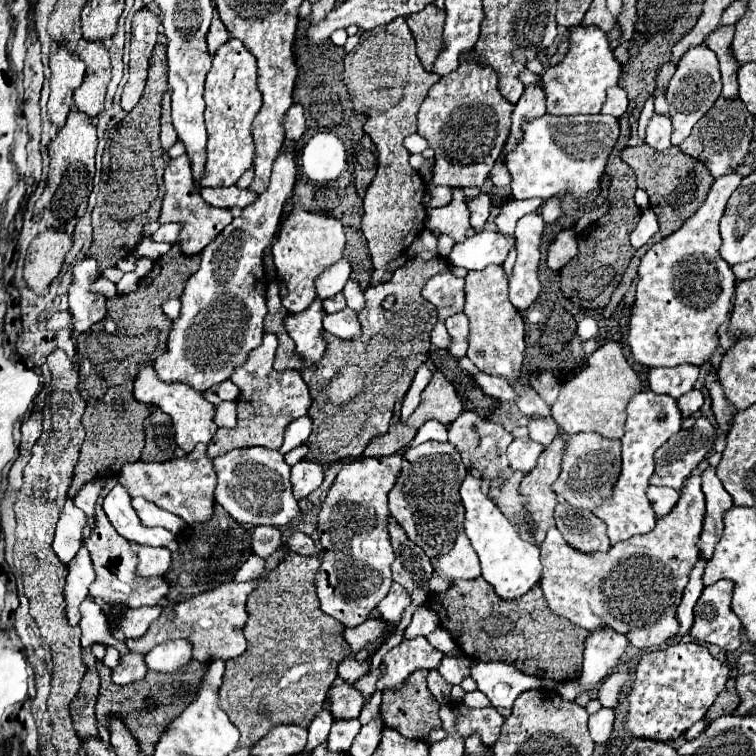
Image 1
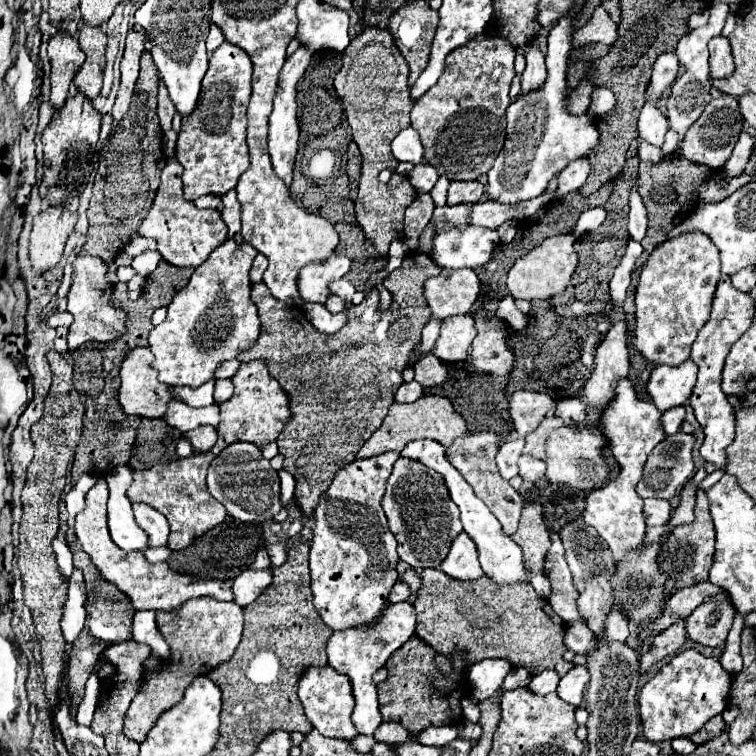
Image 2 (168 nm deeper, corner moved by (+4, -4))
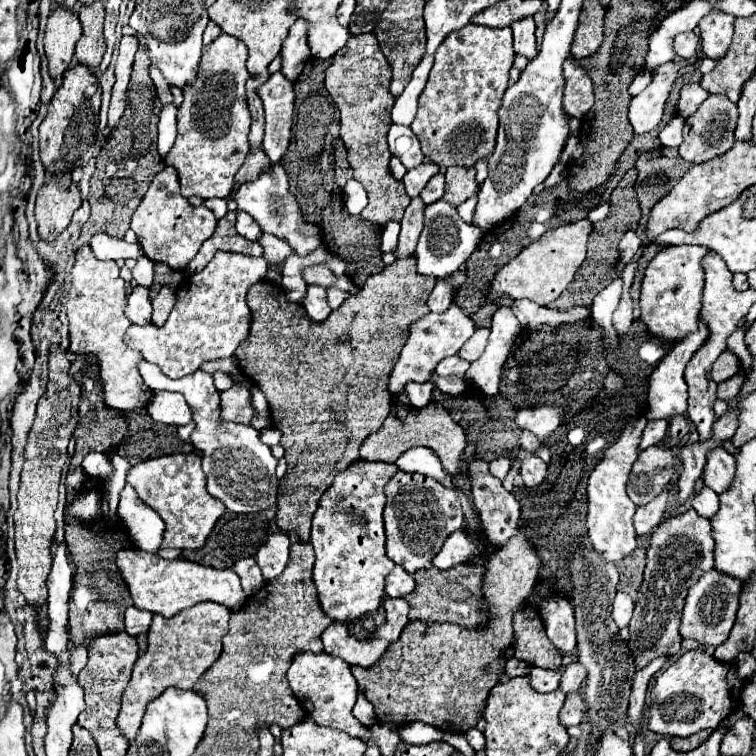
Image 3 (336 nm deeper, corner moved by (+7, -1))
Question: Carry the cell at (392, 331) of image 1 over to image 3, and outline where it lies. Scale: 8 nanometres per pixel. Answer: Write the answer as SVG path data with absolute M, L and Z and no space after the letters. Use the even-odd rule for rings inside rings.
M404 257L400 261L394 261L392 265L386 265L382 273L378 275L372 275L366 285L352 297L348 297L336 311L332 311L328 315L326 321L322 323L314 323L312 319L308 319L306 311L302 305L298 303L290 303L286 297L284 297L284 291L280 289L280 285L276 283L268 283L268 281L258 281L254 283L250 289L248 289L248 295L246 295L246 303L252 311L252 323L250 323L250 335L240 343L240 347L236 349L236 357L238 357L238 365L240 365L240 371L252 379L260 389L262 393L266 395L268 403L270 403L270 413L272 413L272 423L274 427L278 427L282 431L282 441L280 445L286 449L284 457L286 457L286 463L288 463L288 469L286 469L286 475L280 479L280 487L278 487L278 501L276 501L276 525L282 533L296 533L296 537L302 541L302 543L308 543L310 541L310 523L312 523L312 517L318 509L318 501L322 497L322 493L332 485L334 477L344 471L350 463L358 461L360 459L360 445L364 443L364 439L372 433L376 433L384 419L390 415L390 409L392 409L392 397L388 395L388 389L386 389L386 383L388 383L388 375L400 355L400 349L402 345L406 343L408 339L408 327L412 321L420 319L422 315L426 315L430 309L426 305L426 299L434 287L436 279L428 279L428 277L422 277L422 275L416 275L416 259L414 257Z

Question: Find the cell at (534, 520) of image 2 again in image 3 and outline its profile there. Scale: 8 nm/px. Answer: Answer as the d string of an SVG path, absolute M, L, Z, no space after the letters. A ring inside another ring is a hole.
M518 533L514 535L504 547L500 547L490 561L486 563L484 583L482 583L482 597L484 605L488 609L488 623L484 623L478 629L466 629L452 623L424 623L424 621L410 621L404 631L400 633L396 643L390 643L384 655L378 659L372 667L352 667L352 675L358 681L360 691L364 697L374 705L376 723L392 725L398 729L406 723L424 721L428 725L434 725L440 731L452 731L452 733L466 733L468 729L476 727L484 703L488 697L488 691L500 681L502 671L488 671L488 665L504 655L504 649L508 649L514 641L512 631L512 615L528 601L528 595L536 583L540 569L540 559L536 551L532 549L530 541Z

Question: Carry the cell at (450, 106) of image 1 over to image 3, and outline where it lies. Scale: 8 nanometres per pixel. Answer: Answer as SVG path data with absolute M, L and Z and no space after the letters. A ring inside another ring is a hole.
M466 25L438 47L430 79L420 95L418 113L412 131L422 145L422 153L440 167L472 167L488 157L496 143L498 107L508 89L508 71L512 67L512 29L492 29L484 25Z

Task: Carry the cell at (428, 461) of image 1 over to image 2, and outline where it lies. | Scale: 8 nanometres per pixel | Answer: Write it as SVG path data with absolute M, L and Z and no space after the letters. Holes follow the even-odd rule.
M403 456L395 462L393 474L389 476L383 510L389 520L389 530L399 542L399 558L413 568L439 568L451 542L463 530L459 508L451 500L443 476L425 464Z

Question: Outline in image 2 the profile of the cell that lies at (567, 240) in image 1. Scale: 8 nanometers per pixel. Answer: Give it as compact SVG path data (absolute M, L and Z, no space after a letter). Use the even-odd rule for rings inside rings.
M557 234L543 240L531 252L521 256L507 274L507 288L513 298L521 300L547 300L559 292L563 292L569 284L571 274L577 268L577 254L573 250L573 234Z

